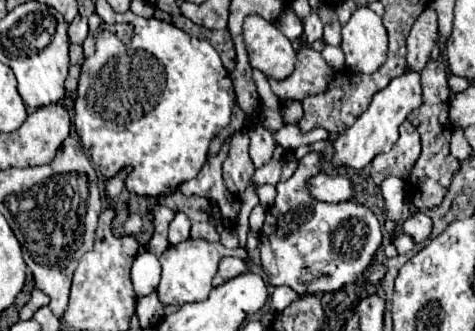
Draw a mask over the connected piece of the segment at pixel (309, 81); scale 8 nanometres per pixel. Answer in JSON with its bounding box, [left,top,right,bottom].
[269,46,337,100]

